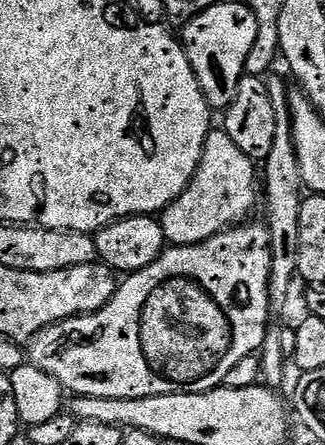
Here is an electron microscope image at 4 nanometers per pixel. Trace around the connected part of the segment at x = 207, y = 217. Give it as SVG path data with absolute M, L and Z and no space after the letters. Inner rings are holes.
M224 130L210 131L208 138L204 142L200 166L196 170L192 182L184 190L184 194L180 194L180 198L173 200L160 213L167 245L179 248L180 246L199 244L216 234L225 232L228 228L235 227L239 222L245 221L249 217L246 215L253 210L254 203L257 200L259 203L260 200L259 189L258 192L254 189L254 168L256 168L255 161L247 158L244 150L240 150L240 146L236 146L236 142L232 142L232 138L227 132Z

